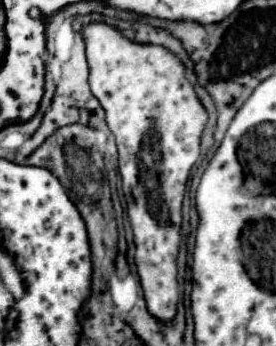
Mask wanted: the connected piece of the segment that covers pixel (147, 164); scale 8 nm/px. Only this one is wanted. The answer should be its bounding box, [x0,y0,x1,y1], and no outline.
[81,21,209,323]

